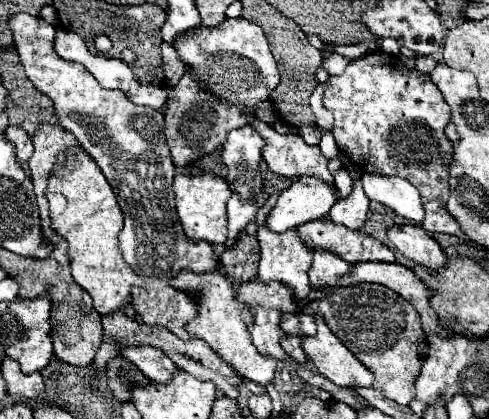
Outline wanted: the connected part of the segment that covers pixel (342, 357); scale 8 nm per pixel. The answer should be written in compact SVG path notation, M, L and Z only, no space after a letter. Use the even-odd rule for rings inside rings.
M314 315L316 321L316 335L304 335L302 347L304 353L312 359L318 373L328 377L332 383L340 387L354 387L364 385L370 387L374 377L344 345L342 341L330 331L330 327Z

